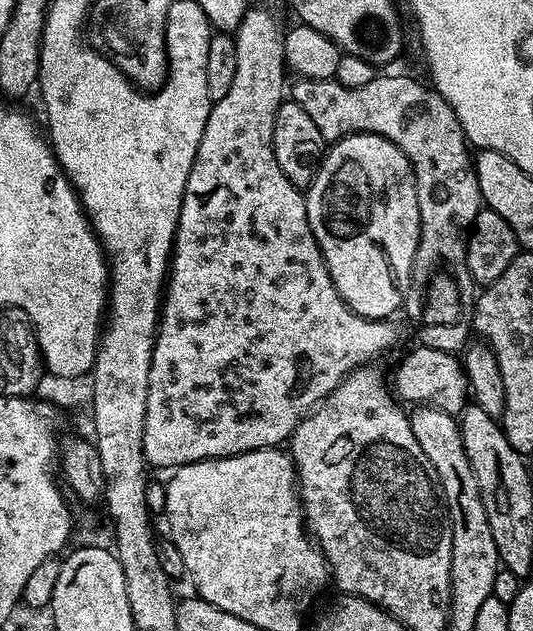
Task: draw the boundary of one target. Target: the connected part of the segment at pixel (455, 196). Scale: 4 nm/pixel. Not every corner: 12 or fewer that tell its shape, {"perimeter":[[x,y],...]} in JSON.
{"perimeter":[[407,75],[296,78],[324,144],[380,135],[410,160],[420,230],[404,312],[442,263],[462,306],[484,201],[461,121]]}

